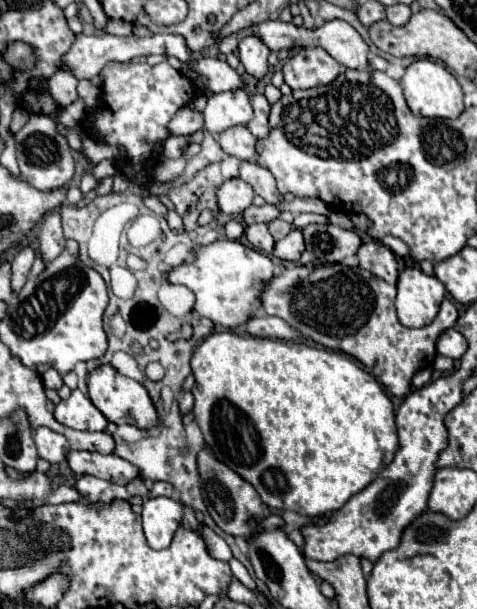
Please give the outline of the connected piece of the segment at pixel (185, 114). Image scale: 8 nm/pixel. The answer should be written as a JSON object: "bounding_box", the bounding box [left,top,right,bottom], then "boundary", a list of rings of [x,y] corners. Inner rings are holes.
{"bounding_box":[168,106,204,136],"boundary":[[[186,106],[172,118],[168,130],[170,130],[170,136],[186,136],[186,134],[194,134],[202,126],[204,126],[202,112]]]}

